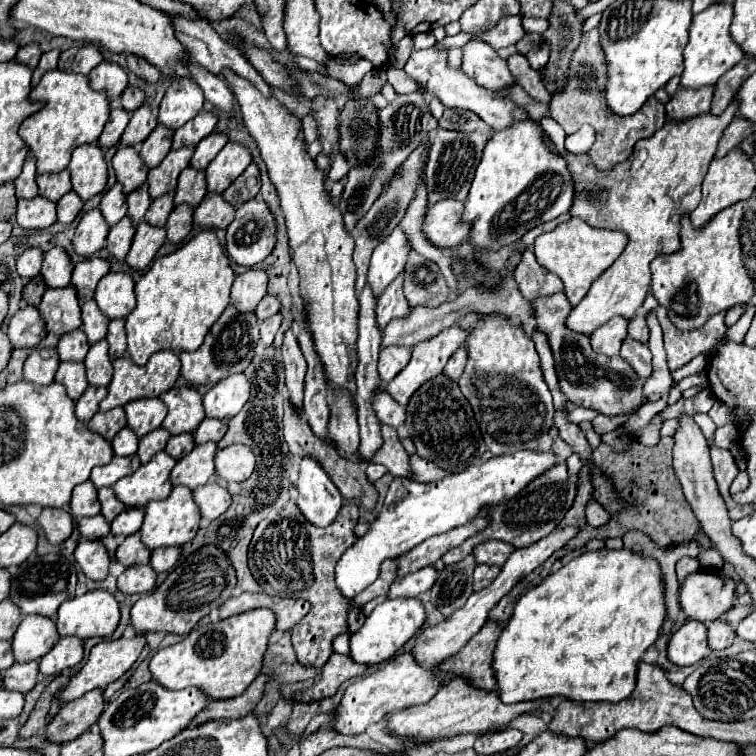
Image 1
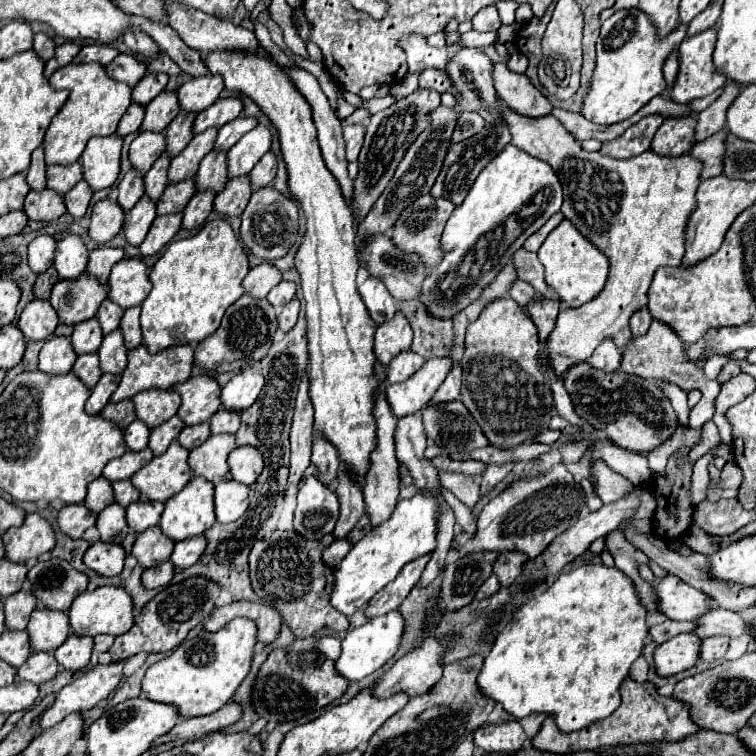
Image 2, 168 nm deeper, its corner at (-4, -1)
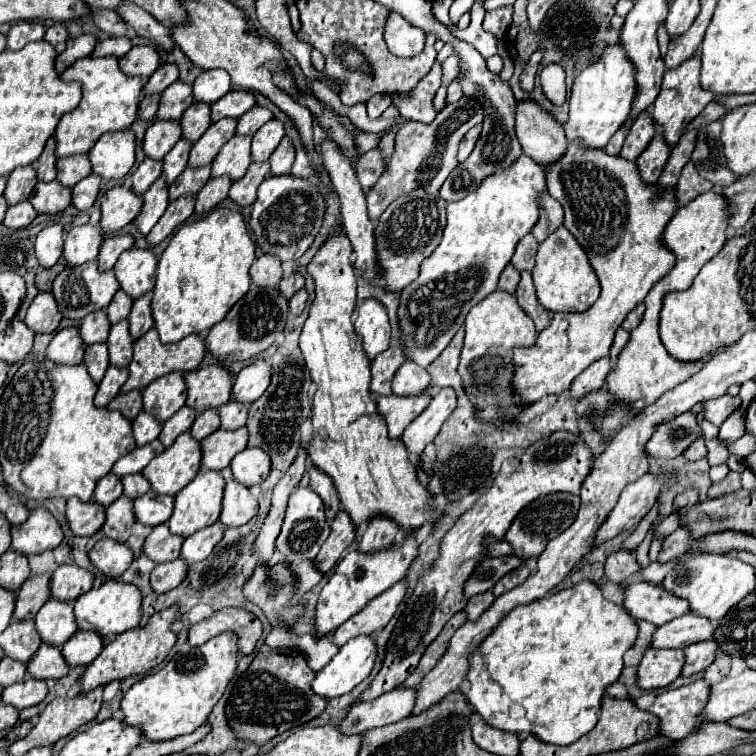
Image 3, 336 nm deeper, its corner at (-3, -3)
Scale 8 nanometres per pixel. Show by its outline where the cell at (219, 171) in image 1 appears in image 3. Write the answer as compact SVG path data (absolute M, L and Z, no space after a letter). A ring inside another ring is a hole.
M277 119L267 121L267 123L253 135L253 147L251 147L253 161L267 161L283 137L285 137L285 127L283 127L283 123L277 121Z

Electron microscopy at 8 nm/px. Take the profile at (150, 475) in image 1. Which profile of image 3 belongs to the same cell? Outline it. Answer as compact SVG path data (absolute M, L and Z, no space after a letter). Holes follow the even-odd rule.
M189 431L179 435L175 443L157 455L143 475L149 479L151 489L163 495L177 495L201 469L201 441L193 439Z

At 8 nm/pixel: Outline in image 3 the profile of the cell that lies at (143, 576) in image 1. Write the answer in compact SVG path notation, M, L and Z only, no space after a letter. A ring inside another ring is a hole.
M175 559L171 563L163 563L157 565L151 573L151 587L155 593L167 593L171 589L175 589L185 577L187 577L189 565L185 559Z

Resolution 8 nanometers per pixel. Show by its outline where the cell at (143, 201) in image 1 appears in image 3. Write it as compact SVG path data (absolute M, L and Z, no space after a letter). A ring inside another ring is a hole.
M181 139L163 159L163 177L167 179L167 183L173 183L179 173L187 167L187 159L189 159L189 151L191 151L191 141L187 139Z

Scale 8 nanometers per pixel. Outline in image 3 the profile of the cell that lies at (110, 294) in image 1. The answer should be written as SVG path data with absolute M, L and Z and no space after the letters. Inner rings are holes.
M131 247L123 251L123 255L115 263L115 275L121 283L121 289L133 299L153 289L155 269L157 257L151 249Z

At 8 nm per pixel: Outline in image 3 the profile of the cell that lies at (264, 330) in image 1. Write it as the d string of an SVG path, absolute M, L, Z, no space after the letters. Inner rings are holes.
M303 287L301 291L297 291L297 293L291 297L291 301L289 301L289 309L291 309L295 315L301 315L303 309L305 309L307 297L309 297L309 293L307 293L307 289Z

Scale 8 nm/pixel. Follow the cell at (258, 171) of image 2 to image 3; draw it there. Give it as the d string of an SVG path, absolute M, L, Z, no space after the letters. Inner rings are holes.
M285 137L279 143L279 147L275 149L275 153L269 157L271 175L285 175L285 173L289 173L293 161L295 161L295 147L293 147L291 139Z

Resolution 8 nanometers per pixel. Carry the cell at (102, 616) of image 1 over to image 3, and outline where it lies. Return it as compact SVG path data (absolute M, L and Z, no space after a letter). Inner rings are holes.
M109 579L101 587L93 587L75 601L75 619L79 629L93 629L99 635L109 635L109 633L121 635L129 629L139 627L141 621L139 609L141 609L141 591L131 583Z

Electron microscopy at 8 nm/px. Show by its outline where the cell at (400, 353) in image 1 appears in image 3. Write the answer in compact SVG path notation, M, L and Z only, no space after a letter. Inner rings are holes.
M405 361L399 371L395 373L395 379L393 379L393 393L395 395L401 395L401 397L409 397L409 395L419 395L423 393L431 383L431 377L429 373L415 365L413 361Z

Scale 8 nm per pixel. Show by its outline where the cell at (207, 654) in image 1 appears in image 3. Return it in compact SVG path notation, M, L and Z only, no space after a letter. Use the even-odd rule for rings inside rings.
M221 633L207 641L201 647L189 649L185 655L175 655L161 671L151 673L143 677L139 683L135 683L121 699L121 711L123 711L123 723L141 729L143 737L149 741L167 741L175 739L179 735L193 733L197 727L201 727L207 721L207 715L215 707L215 703L225 693L229 681L235 675L237 667L237 635L235 633Z

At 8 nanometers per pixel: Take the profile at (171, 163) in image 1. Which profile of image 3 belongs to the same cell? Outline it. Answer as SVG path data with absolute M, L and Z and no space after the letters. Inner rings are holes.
M237 119L215 121L205 131L205 135L193 145L189 155L189 167L201 167L201 165L213 163L219 149L235 135L235 127L237 127Z

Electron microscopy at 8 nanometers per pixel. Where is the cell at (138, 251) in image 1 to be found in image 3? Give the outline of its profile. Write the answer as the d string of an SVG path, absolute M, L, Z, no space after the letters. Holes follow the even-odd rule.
M183 195L175 201L171 201L167 211L163 213L163 217L157 221L157 225L147 235L147 243L157 245L163 239L167 239L179 225L183 225L193 215L193 209L195 209L195 197L191 197L191 195Z

